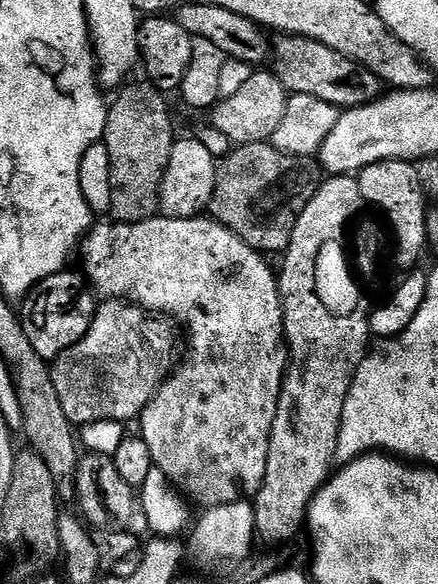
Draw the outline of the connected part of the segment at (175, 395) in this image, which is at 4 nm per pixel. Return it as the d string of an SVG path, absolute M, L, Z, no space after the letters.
M154 217L138 223L119 223L116 221L101 221L89 228L89 234L79 244L81 267L88 284L102 300L124 299L145 308L146 312L156 313L161 317L179 322L185 326L189 334L189 356L180 360L179 366L161 384L155 397L146 405L139 416L141 423L140 438L147 441L147 449L151 449L153 466L166 475L173 486L181 492L186 500L198 503L201 509L228 503L248 500L256 496L263 485L263 477L267 473L267 453L271 441L271 429L275 425L275 413L281 396L281 386L285 380L285 368L289 366L289 348L285 346L285 318L281 304L281 289L278 276L269 268L264 254L256 251L251 245L243 242L235 232L227 229L222 223L212 217L196 219L166 219Z

